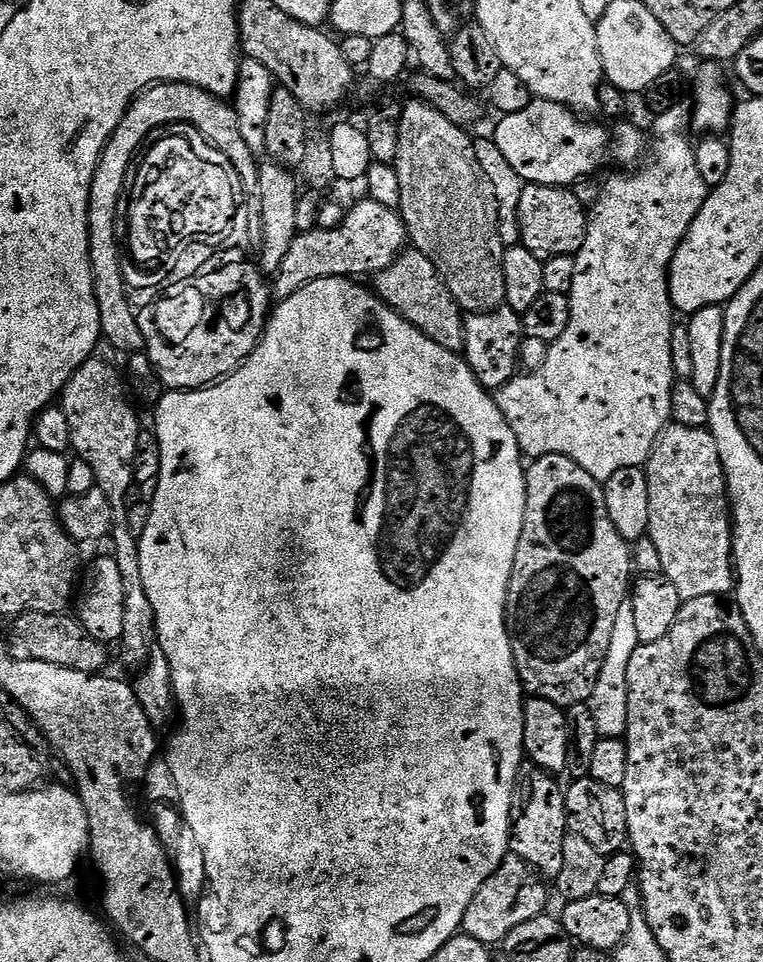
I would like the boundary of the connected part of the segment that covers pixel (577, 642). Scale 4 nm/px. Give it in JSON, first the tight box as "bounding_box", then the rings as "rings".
{"bounding_box":[508,454,632,710],"rings":[[[562,454],[537,456],[527,465],[524,477],[526,514],[508,587],[508,637],[525,693],[567,710],[575,704],[587,704],[594,694],[618,610],[630,596],[632,548],[610,522],[604,484],[586,474],[578,462]]]}

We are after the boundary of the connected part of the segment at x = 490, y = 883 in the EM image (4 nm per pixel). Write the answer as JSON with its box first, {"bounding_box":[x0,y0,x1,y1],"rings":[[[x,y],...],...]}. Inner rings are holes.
{"bounding_box":[463,854,549,946],"rings":[[[511,854],[505,856],[498,870],[486,878],[482,890],[474,894],[474,902],[466,906],[463,935],[489,946],[503,945],[514,926],[522,926],[522,922],[530,922],[530,918],[538,918],[549,911],[548,892],[543,883],[545,881],[522,858]]]}

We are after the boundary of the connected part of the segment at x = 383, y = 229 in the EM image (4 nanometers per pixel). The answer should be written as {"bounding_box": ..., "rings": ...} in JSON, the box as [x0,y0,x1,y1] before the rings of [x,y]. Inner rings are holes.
{"bounding_box":[274,198,409,301],"rings":[[[370,198],[363,199],[358,201],[353,208],[349,207],[345,211],[343,222],[336,228],[317,226],[311,230],[301,231],[294,238],[294,242],[290,242],[290,250],[286,253],[282,266],[274,273],[274,296],[277,301],[298,294],[298,290],[302,290],[302,286],[322,278],[334,278],[335,276],[347,276],[349,278],[375,277],[377,272],[386,270],[386,266],[390,266],[398,259],[400,253],[405,251],[406,245],[409,243],[408,231],[399,211],[382,206]]]}

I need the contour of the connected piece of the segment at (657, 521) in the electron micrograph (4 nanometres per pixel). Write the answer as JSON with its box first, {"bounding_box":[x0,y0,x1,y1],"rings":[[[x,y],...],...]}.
{"bounding_box":[646,423,734,601],"rings":[[[669,423],[648,456],[646,465],[650,490],[650,522],[648,537],[654,542],[662,558],[664,579],[674,582],[681,601],[707,596],[727,597],[734,588],[732,558],[732,514],[728,499],[728,485],[724,479],[718,442],[714,442],[708,428],[691,428]]]}

